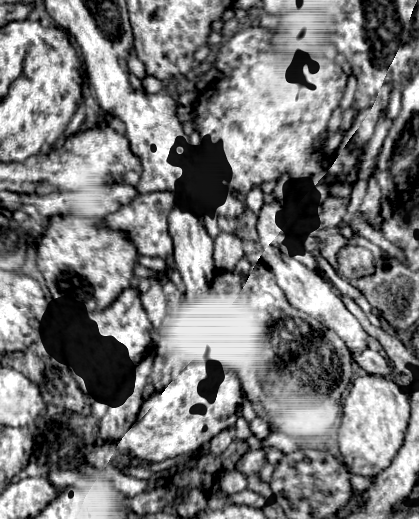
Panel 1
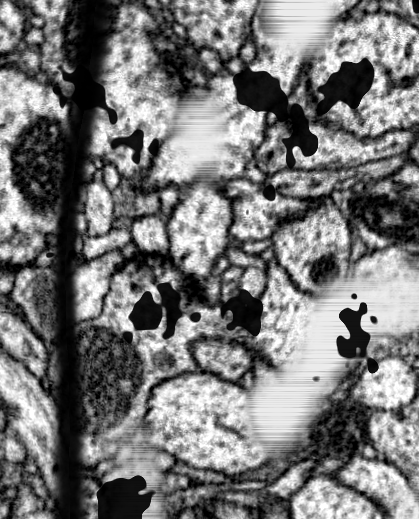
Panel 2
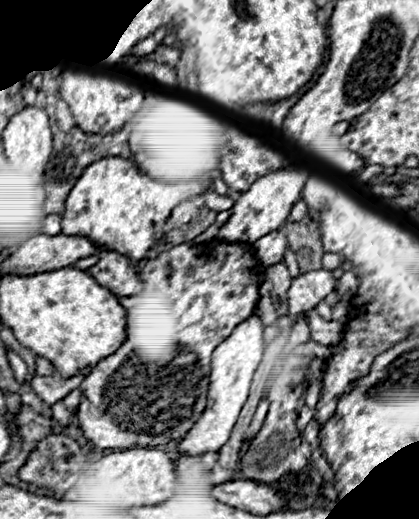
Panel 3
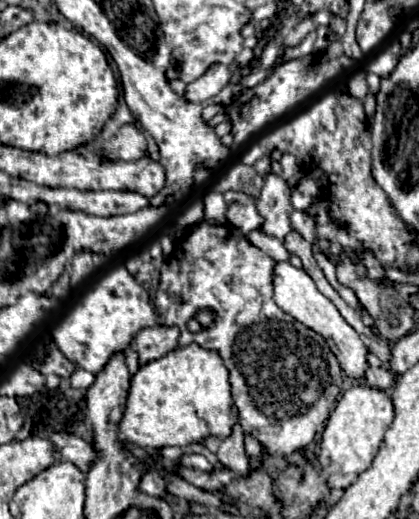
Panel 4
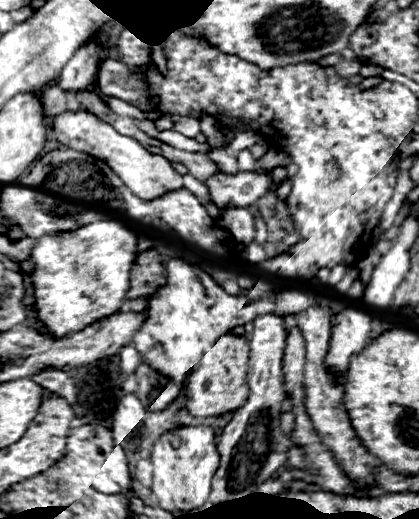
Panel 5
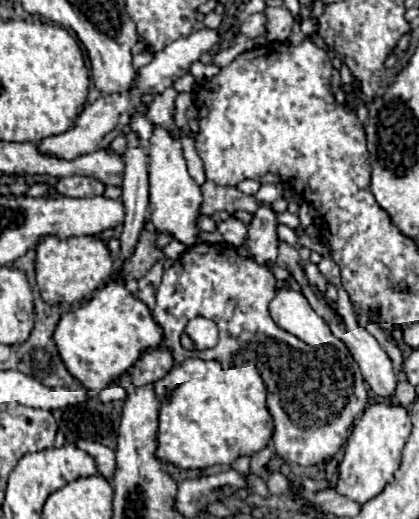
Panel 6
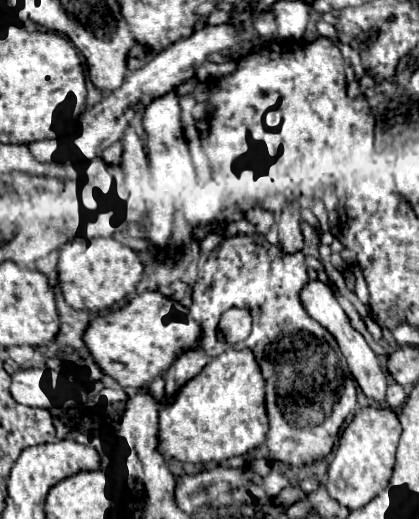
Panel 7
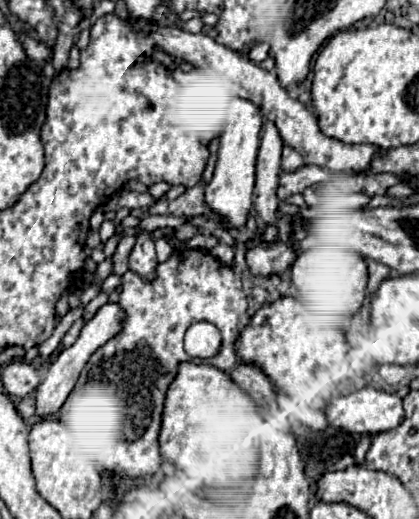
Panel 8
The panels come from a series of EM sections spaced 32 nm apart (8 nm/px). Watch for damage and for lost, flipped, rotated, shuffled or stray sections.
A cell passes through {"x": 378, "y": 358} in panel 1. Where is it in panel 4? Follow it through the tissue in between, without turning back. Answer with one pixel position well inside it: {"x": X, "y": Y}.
{"x": 379, "y": 378}

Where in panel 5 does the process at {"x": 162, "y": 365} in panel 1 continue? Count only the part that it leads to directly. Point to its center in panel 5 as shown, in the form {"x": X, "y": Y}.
{"x": 147, "y": 273}

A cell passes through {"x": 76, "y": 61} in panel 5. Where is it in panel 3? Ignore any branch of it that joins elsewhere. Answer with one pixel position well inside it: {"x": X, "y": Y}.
{"x": 260, "y": 501}

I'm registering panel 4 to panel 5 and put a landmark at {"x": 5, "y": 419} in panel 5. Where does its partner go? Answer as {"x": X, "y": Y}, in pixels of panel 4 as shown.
{"x": 41, "y": 502}

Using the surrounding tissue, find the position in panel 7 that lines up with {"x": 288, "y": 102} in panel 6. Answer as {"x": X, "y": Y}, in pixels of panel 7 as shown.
{"x": 301, "y": 97}

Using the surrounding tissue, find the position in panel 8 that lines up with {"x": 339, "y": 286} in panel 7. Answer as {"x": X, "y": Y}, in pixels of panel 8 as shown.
{"x": 85, "y": 304}

